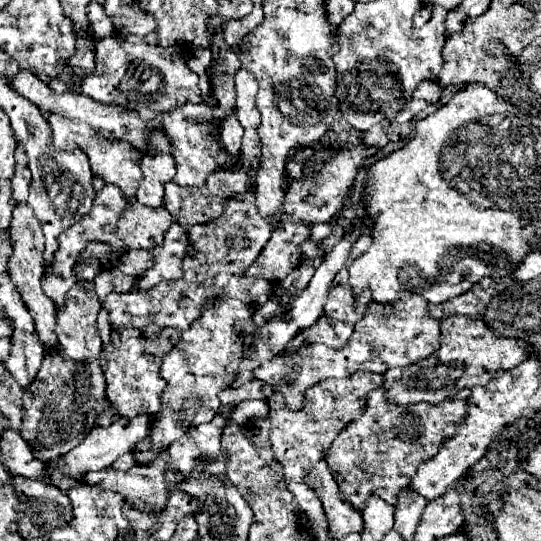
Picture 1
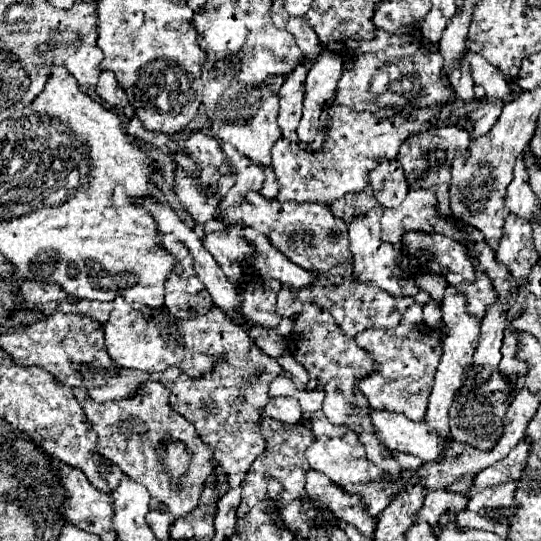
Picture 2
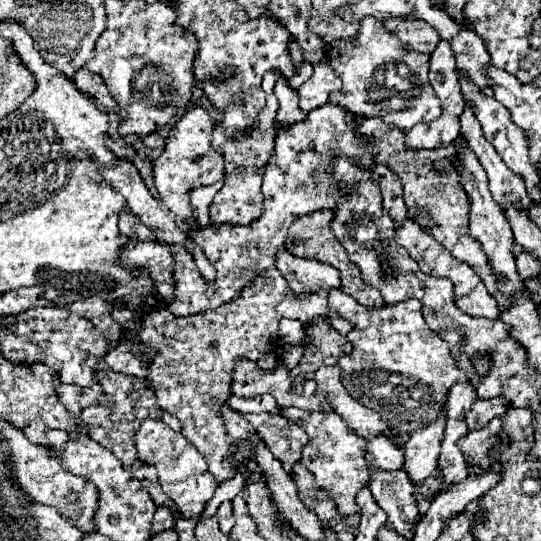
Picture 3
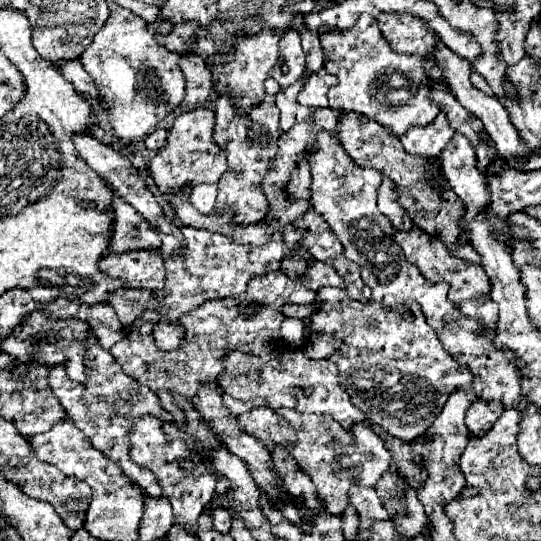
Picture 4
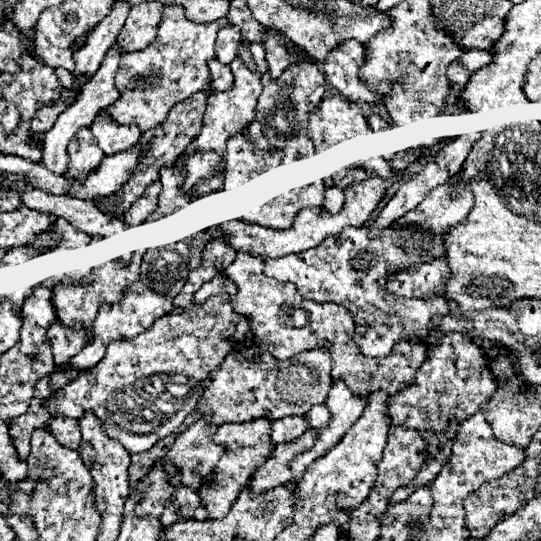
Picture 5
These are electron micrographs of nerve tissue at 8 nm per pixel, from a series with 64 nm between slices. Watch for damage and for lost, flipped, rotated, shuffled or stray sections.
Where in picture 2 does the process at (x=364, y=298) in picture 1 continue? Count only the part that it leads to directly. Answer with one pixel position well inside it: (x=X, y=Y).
(x=186, y=298)

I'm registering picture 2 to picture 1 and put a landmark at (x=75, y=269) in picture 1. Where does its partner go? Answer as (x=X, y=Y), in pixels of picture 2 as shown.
(x=465, y=269)

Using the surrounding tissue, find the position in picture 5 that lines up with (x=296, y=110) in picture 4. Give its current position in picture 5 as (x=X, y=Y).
(x=240, y=96)

